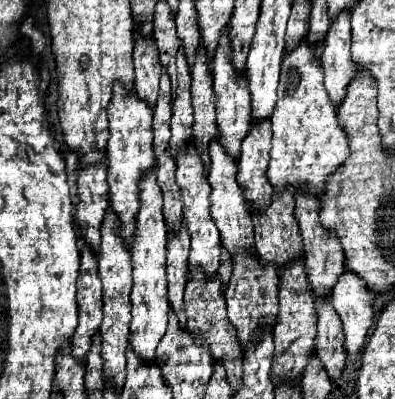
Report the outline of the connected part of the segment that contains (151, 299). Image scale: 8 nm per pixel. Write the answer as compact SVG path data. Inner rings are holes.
M155 167L151 173L147 173L141 183L141 209L137 213L137 231L135 241L131 247L133 253L133 289L131 289L131 323L129 323L129 343L135 355L145 363L155 363L155 349L165 335L167 329L167 313L169 313L169 301L167 301L167 281L165 281L165 253L167 253L167 225L163 219L163 199L161 189L155 181Z

